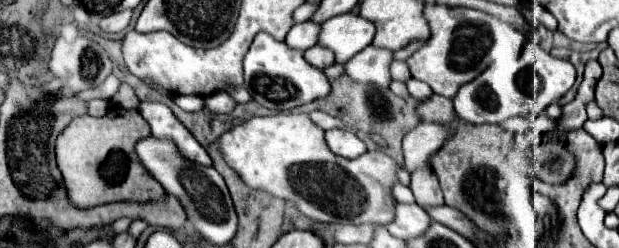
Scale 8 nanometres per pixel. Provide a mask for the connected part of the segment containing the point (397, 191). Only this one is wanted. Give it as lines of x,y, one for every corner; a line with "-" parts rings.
392,184
392,196
396,202
414,202
414,196
410,192
408,186
402,186
402,184

